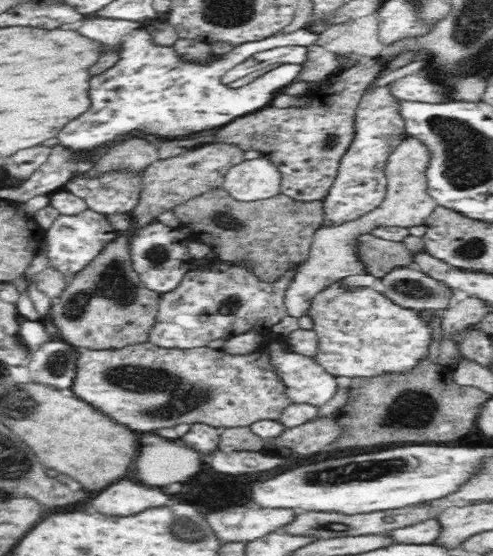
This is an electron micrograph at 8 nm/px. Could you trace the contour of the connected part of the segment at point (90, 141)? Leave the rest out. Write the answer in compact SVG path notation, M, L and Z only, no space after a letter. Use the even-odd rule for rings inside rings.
M88 19L70 25L70 31L78 31L88 39L98 41L102 53L108 49L116 49L118 53L118 61L113 67L88 79L90 109L64 125L58 133L62 145L91 151L131 131L141 131L158 139L176 139L180 135L220 128L233 119L267 109L272 98L296 82L298 71L302 69L300 64L279 65L239 89L228 88L222 79L230 70L259 51L286 45L316 46L320 41L319 34L302 28L288 35L274 34L260 41L231 45L224 55L211 52L206 59L196 61L180 55L173 45L156 43L153 35L138 22Z

